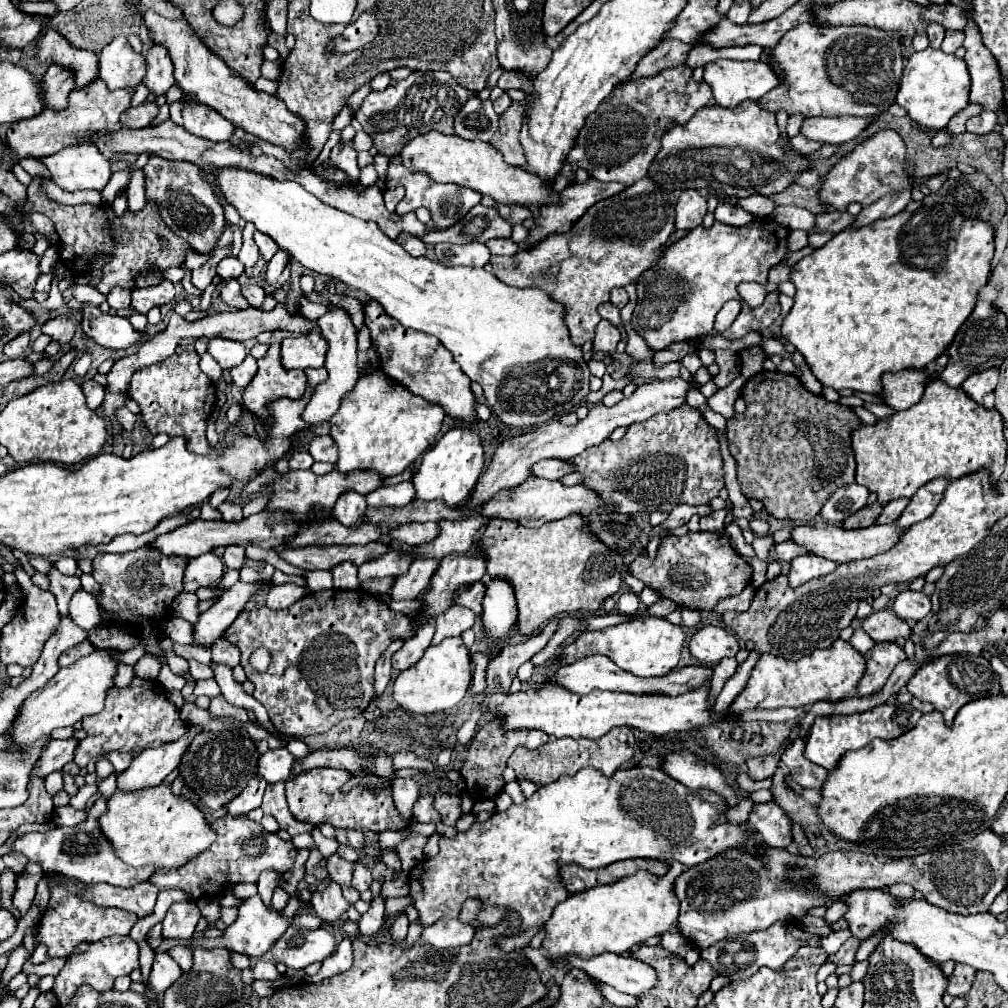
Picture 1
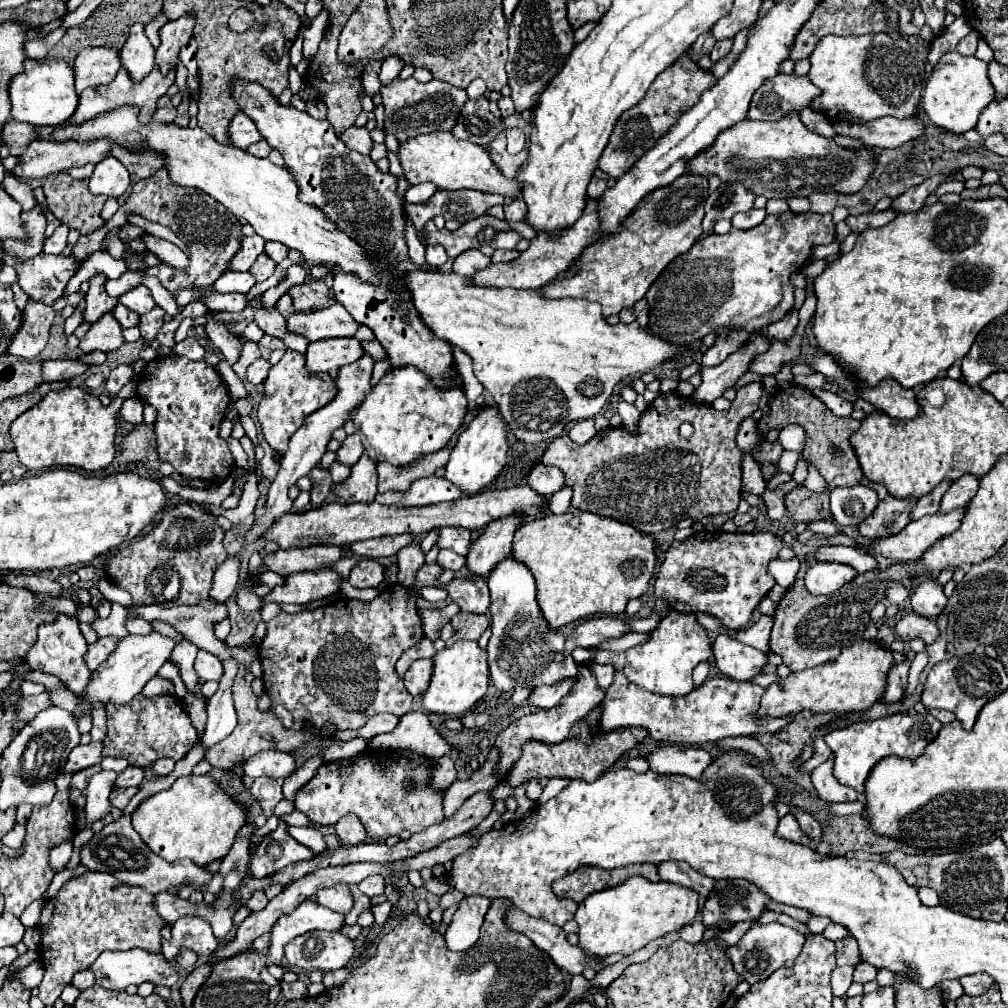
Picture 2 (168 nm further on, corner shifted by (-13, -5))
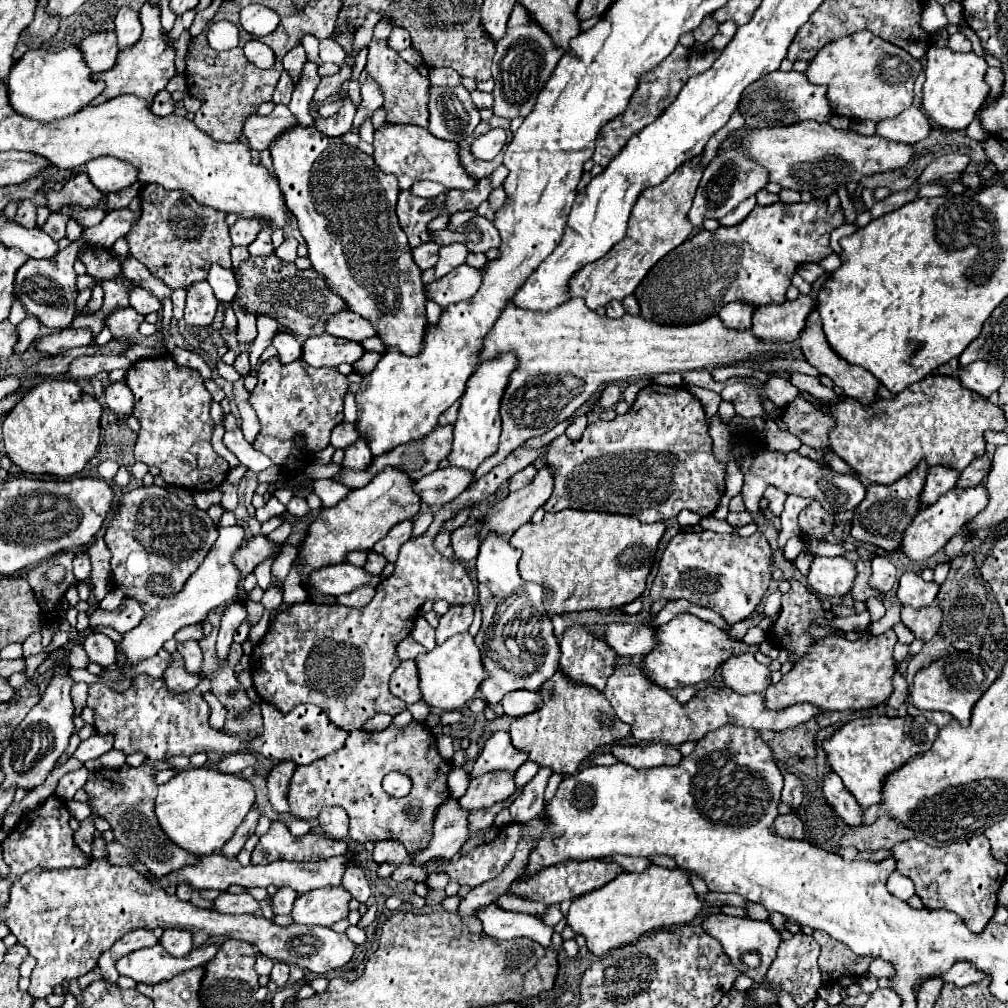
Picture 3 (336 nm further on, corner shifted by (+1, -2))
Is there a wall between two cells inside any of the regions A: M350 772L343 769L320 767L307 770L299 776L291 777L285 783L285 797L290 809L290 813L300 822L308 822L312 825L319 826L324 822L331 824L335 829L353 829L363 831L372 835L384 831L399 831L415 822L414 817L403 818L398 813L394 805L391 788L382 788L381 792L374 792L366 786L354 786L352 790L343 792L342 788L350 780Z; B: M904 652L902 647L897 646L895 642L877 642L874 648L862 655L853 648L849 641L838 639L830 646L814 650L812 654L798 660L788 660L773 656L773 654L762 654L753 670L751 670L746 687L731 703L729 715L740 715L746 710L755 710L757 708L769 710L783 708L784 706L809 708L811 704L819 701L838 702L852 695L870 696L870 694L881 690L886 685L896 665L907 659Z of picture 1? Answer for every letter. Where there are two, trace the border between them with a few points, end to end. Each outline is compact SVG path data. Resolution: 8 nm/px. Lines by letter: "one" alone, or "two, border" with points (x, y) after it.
A: one
B: two, border (863, 654), (866, 665), (855, 687), (855, 694)

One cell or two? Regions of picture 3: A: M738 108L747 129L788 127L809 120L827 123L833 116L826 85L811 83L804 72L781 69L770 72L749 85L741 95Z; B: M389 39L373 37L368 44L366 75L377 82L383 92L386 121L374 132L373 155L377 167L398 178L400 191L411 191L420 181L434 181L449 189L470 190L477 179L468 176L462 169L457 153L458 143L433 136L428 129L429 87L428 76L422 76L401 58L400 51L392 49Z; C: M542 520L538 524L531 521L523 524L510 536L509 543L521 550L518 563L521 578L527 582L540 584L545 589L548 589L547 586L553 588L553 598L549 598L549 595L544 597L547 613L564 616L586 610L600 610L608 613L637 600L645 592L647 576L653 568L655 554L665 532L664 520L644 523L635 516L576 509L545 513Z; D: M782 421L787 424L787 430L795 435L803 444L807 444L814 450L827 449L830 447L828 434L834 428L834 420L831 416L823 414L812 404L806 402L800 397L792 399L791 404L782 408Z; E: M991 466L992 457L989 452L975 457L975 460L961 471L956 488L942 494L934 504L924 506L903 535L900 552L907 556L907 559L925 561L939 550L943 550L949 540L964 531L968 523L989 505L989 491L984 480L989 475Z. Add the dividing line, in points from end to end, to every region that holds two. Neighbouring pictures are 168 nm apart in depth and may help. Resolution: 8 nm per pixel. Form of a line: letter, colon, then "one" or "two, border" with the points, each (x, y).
A: one
B: two, border (386, 121), (415, 124), (427, 128)
C: one
D: one
E: two, border (983, 483), (969, 486), (956, 487)

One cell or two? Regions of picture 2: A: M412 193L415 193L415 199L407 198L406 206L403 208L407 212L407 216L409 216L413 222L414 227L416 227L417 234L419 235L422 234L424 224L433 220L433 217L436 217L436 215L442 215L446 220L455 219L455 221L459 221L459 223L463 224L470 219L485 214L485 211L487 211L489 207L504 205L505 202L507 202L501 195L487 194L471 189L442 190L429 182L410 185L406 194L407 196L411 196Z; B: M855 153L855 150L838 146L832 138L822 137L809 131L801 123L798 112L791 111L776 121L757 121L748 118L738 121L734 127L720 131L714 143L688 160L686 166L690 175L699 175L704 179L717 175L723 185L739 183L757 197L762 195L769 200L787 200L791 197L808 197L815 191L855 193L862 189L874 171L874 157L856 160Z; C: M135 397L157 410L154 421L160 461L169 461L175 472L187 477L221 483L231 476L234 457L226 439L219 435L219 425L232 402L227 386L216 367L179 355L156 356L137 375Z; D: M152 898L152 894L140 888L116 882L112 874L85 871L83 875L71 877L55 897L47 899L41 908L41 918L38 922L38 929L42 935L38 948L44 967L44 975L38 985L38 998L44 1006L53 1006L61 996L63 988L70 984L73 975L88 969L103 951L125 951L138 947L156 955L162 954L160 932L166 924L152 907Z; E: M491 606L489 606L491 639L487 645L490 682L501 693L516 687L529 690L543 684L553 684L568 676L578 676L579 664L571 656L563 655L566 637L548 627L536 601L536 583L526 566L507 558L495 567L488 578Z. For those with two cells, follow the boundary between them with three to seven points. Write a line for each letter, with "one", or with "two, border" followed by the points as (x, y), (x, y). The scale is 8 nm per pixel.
A: two, border (438, 190), (424, 201), (406, 203)
B: one
C: one
D: one
E: one

